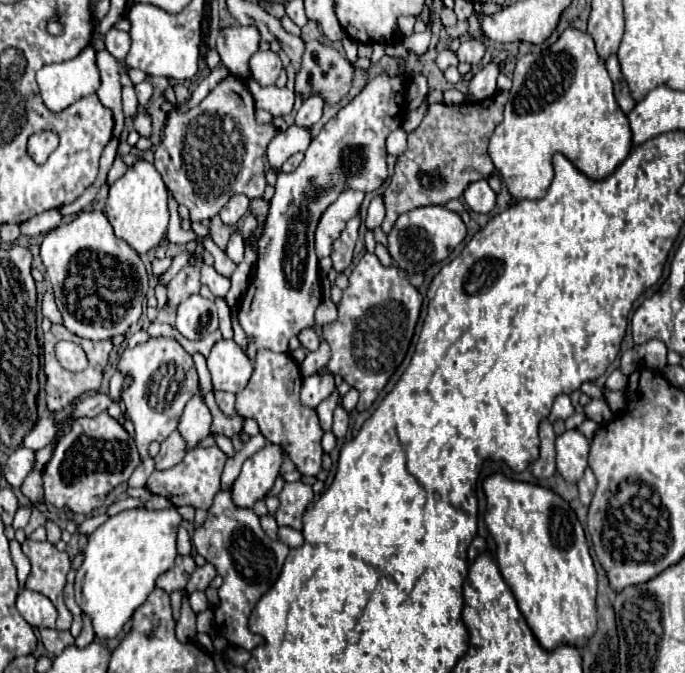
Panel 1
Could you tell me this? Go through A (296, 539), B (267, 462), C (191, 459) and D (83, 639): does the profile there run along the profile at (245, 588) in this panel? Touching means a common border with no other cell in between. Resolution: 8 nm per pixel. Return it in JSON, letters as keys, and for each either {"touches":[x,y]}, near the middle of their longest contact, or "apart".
{"A":{"touches":[283,542]},"B":{"touches":[235,504]},"C":{"touches":[213,499]},"D":"apart"}

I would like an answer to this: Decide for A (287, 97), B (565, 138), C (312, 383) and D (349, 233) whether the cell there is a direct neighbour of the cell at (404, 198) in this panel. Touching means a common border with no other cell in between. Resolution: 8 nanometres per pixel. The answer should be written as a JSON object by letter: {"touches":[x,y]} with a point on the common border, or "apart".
{"A":"apart","B":{"touches":[492,134]},"C":"apart","D":"apart"}

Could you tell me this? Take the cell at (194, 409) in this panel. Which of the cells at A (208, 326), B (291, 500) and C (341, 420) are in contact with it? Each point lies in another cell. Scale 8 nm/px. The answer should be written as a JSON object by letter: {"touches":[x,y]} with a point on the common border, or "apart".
{"A":"apart","B":"apart","C":"apart"}

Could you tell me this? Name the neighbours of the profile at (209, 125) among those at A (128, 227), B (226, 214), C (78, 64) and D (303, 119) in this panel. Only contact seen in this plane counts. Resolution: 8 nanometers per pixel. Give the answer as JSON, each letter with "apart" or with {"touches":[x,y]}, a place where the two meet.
{"A":{"touches":[160,175]},"B":{"touches":[231,198]},"C":"apart","D":"apart"}

